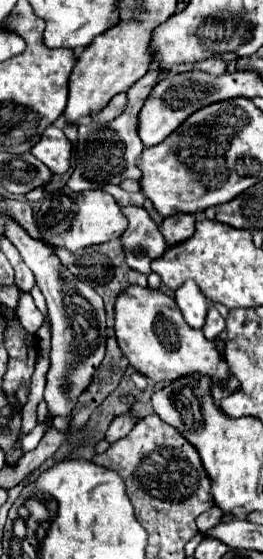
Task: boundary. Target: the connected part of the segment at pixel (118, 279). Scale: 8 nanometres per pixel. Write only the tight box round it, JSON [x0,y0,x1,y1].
[54,240,148,326]

